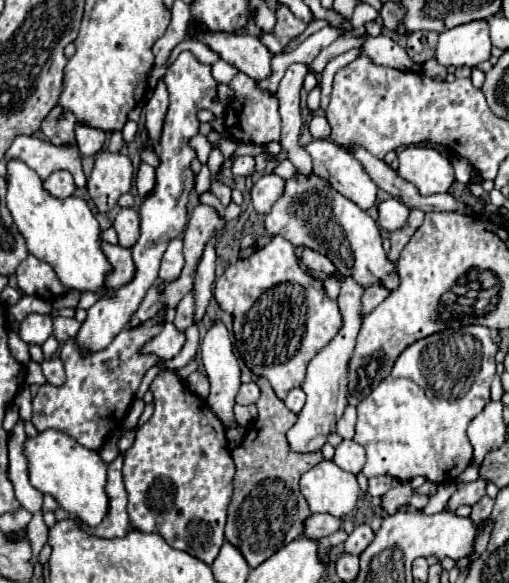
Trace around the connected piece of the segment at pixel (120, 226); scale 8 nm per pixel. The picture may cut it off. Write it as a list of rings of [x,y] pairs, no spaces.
[[[123,208],[117,214],[113,228],[119,236],[119,246],[133,248],[135,242],[139,240],[139,214],[133,208]]]

